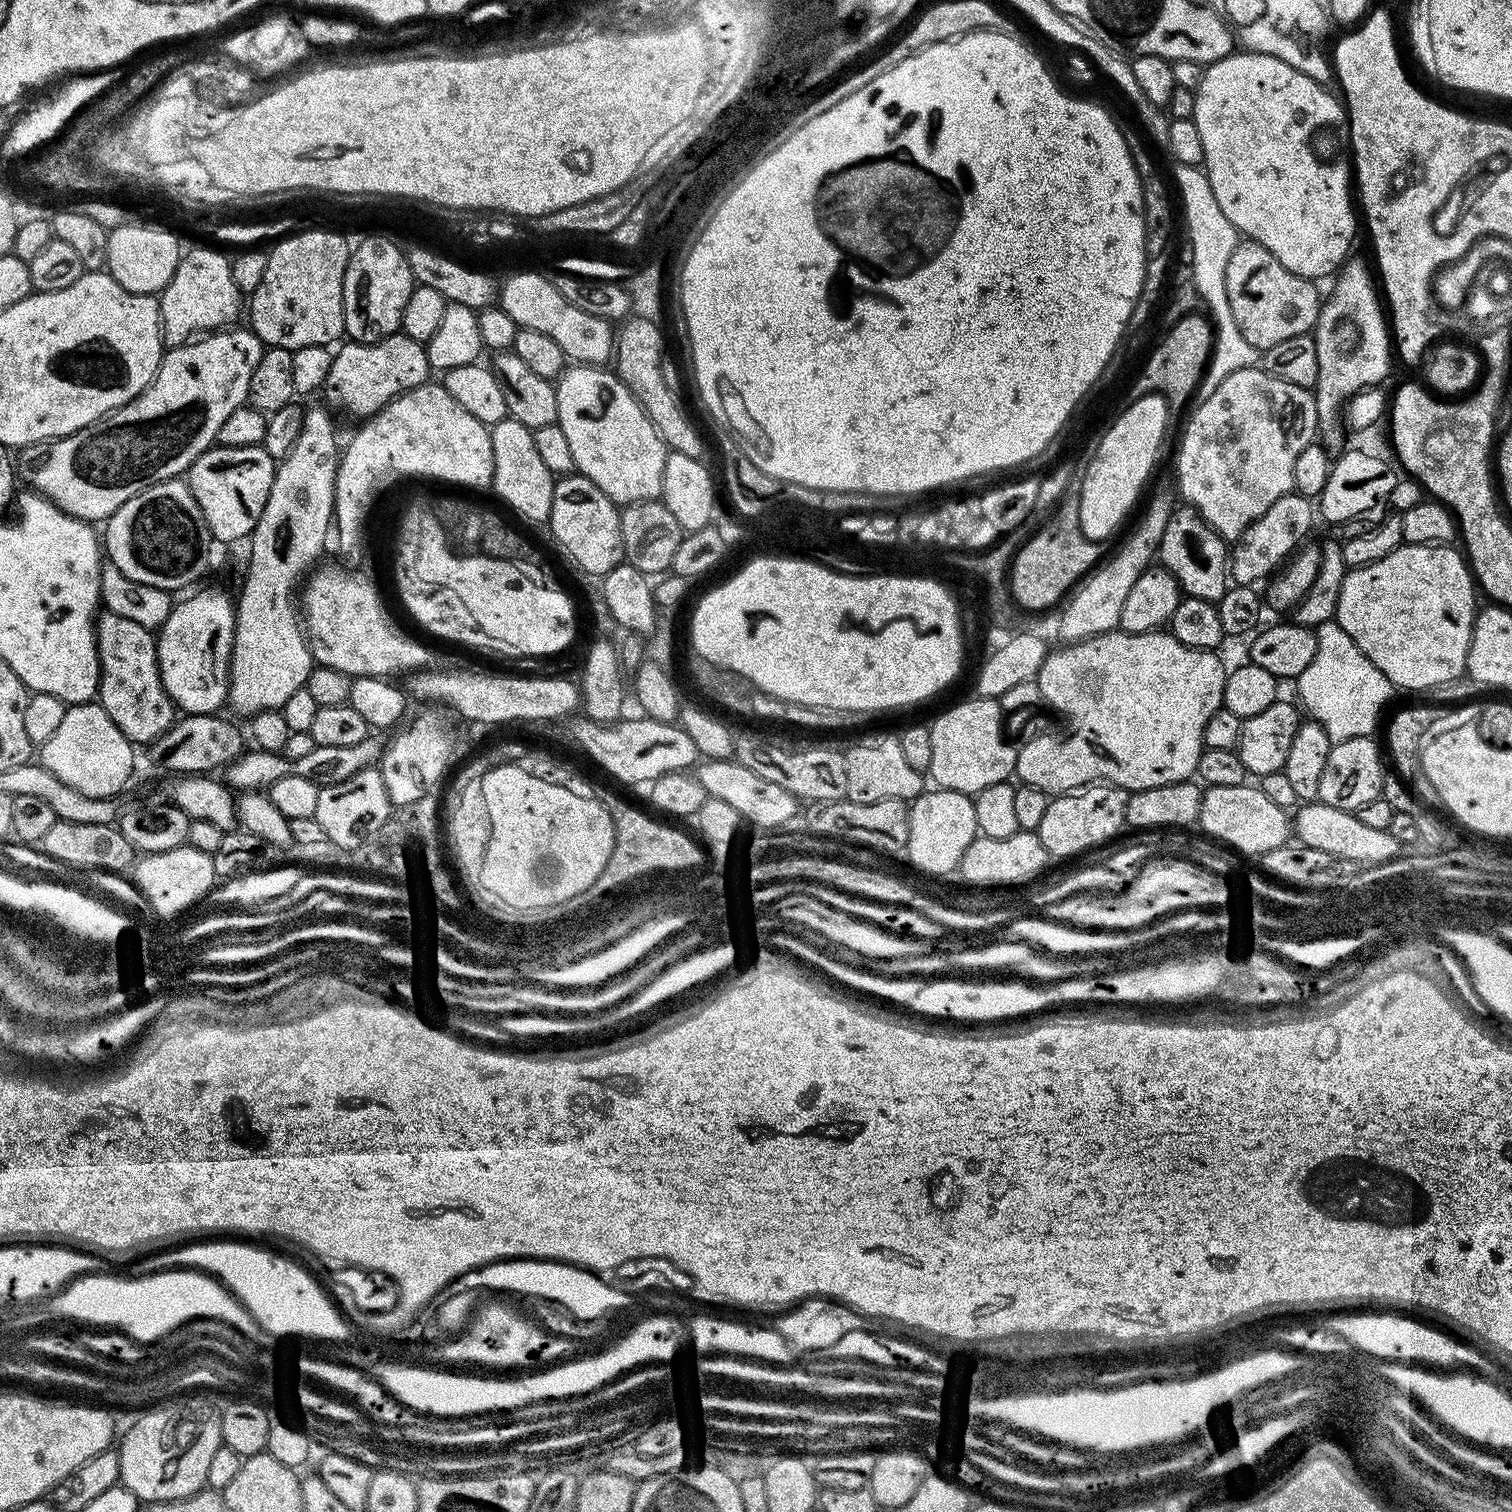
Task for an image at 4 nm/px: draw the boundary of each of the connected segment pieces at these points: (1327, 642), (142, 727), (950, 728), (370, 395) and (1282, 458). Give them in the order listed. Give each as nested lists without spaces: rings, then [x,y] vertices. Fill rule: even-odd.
[[[1335,622],[1322,624],[1315,629],[1315,634],[1314,658],[1295,681],[1303,711],[1307,715],[1309,712],[1312,715],[1309,717],[1323,726],[1333,744],[1341,744],[1359,736],[1372,736],[1384,703],[1394,693],[1394,685],[1360,653],[1342,626]]]
[[[107,610],[101,611],[95,621],[96,626],[96,653],[100,659],[100,686],[98,702],[106,710],[106,714],[122,730],[122,734],[131,740],[133,745],[151,745],[165,736],[177,719],[178,712],[174,707],[171,695],[164,691],[164,683],[160,680],[160,654],[158,640],[153,629],[140,626],[129,618],[119,617]]]
[[[999,699],[964,700],[948,708],[930,727],[930,766],[927,775],[937,789],[975,794],[1005,783],[1016,771],[1016,752],[1004,745]]]
[[[397,334],[373,344],[344,342],[335,349],[322,396],[328,399],[326,404],[329,409],[344,407],[352,416],[367,418],[382,411],[394,397],[429,383],[428,375],[427,347],[409,336]]]
[[[1253,366],[1234,370],[1234,374],[1230,374],[1230,378],[1226,378],[1226,382],[1222,382],[1222,386],[1218,386],[1218,390],[1210,394],[1210,398],[1200,400],[1197,405],[1196,413],[1189,418],[1188,425],[1184,428],[1184,437],[1180,440],[1180,453],[1176,456],[1176,484],[1180,487],[1181,498],[1184,499],[1181,501],[1187,507],[1197,512],[1224,541],[1235,542],[1253,522],[1262,518],[1262,514],[1266,514],[1266,510],[1270,510],[1270,506],[1274,506],[1274,502],[1278,502],[1278,498],[1289,495],[1293,491],[1294,462],[1298,454],[1302,454],[1302,450],[1306,450],[1306,446],[1313,444],[1318,436],[1315,398],[1309,389],[1294,386],[1294,382],[1282,382],[1282,378],[1274,378],[1274,374],[1265,372],[1263,367]]]

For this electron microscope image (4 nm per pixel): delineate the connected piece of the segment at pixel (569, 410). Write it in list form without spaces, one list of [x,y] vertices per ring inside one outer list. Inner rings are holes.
[[[604,366],[569,367],[556,384],[556,397],[558,423],[570,441],[579,475],[590,478],[620,506],[661,495],[669,449],[615,371]]]

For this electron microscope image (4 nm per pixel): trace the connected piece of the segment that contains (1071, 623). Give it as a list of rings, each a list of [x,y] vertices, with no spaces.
[[[1164,496],[1158,497],[1149,506],[1144,521],[1136,528],[1136,533],[1121,546],[1120,553],[1109,560],[1107,557],[1076,585],[1073,596],[1065,603],[1067,606],[1058,624],[1058,634],[1063,643],[1079,643],[1092,636],[1115,631],[1119,627],[1122,607],[1125,606],[1126,597],[1130,594],[1130,586],[1134,586],[1134,582],[1138,582],[1141,574],[1148,571],[1153,563],[1160,546],[1162,530],[1166,530],[1166,522],[1172,517],[1173,511],[1174,504]]]

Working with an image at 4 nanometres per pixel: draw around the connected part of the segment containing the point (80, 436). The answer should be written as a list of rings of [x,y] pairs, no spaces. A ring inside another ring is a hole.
[[[228,326],[223,330],[216,330],[211,334],[201,335],[191,342],[169,347],[160,358],[160,369],[156,371],[156,377],[152,379],[151,384],[146,386],[146,390],[142,390],[142,394],[138,394],[138,398],[126,402],[126,406],[116,409],[115,412],[108,413],[103,420],[96,421],[89,428],[83,428],[69,436],[61,436],[60,439],[53,440],[47,445],[48,453],[45,454],[44,460],[38,461],[32,468],[31,487],[39,492],[41,496],[45,496],[51,504],[57,504],[67,516],[73,516],[79,520],[89,522],[97,522],[96,520],[104,522],[107,521],[109,516],[113,516],[122,505],[130,502],[130,498],[134,498],[140,492],[153,488],[154,485],[163,480],[175,480],[183,477],[187,473],[188,467],[207,448],[211,448],[216,444],[216,435],[218,434],[218,429],[222,426],[222,422],[226,422],[226,418],[230,418],[230,414],[234,414],[234,410],[245,407],[248,391],[250,390],[250,374],[254,374],[254,366],[258,366],[266,346],[252,333],[251,327],[236,327]]]

